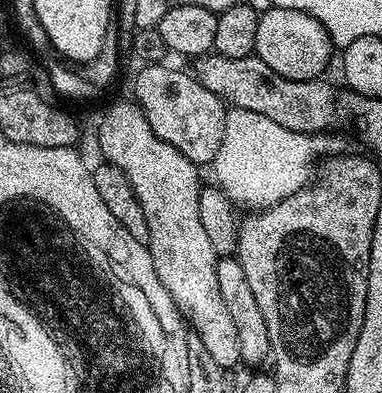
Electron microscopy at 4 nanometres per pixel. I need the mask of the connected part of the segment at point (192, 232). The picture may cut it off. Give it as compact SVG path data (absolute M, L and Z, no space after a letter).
M126 98L113 104L105 112L101 125L97 128L97 144L108 163L119 166L123 174L127 174L127 182L131 182L131 190L135 190L135 198L139 198L139 206L143 206L143 218L147 218L149 243L147 245L155 274L159 274L159 282L171 294L178 313L187 321L188 327L203 338L207 351L227 370L233 370L241 364L239 354L239 333L235 330L235 321L231 318L227 306L223 306L223 298L219 298L219 281L215 278L215 266L219 259L217 251L211 246L207 233L203 230L203 222L199 219L199 194L203 181L198 165L192 164L175 146L163 142L151 130L143 110L132 99Z

